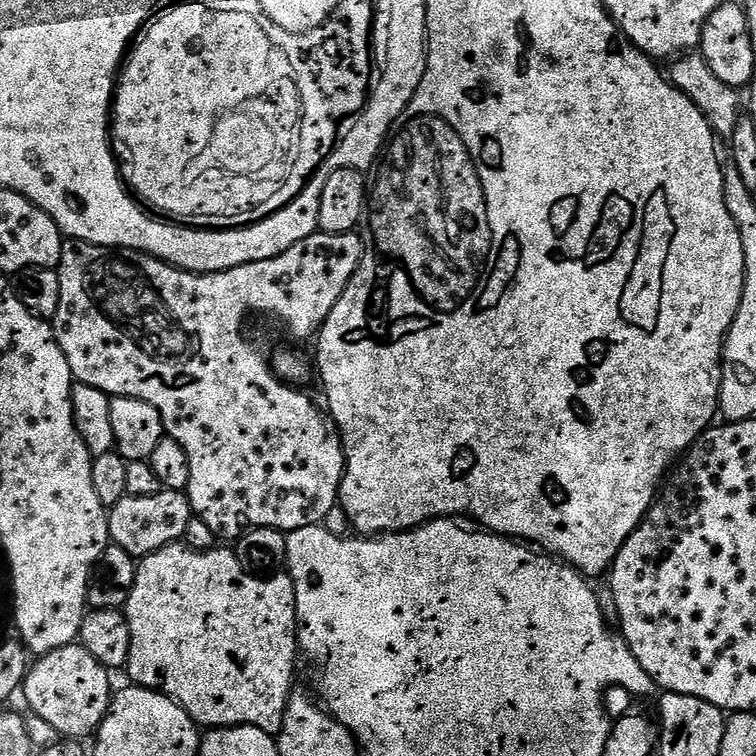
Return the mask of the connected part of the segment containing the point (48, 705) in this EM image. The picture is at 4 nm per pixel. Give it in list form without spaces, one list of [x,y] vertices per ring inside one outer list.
[[[79,642],[67,644],[58,650],[47,652],[29,667],[22,685],[22,697],[24,696],[25,702],[28,703],[27,711],[31,715],[50,722],[50,726],[54,726],[54,730],[61,737],[80,742],[85,739],[83,736],[95,737],[96,729],[106,718],[108,707],[112,704],[114,687],[112,688],[112,680],[108,676],[111,676],[109,669],[104,668],[102,662],[98,662],[98,658],[90,654],[90,650],[86,650]]]

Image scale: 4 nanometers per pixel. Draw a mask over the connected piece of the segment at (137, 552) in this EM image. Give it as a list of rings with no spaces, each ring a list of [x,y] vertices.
[[[161,490],[158,494],[150,494],[150,498],[126,495],[108,512],[108,539],[133,558],[143,558],[171,544],[181,543],[192,515],[192,503],[184,492]]]

